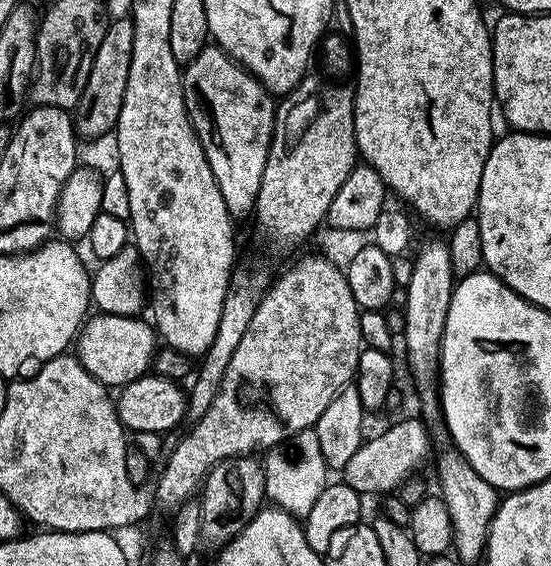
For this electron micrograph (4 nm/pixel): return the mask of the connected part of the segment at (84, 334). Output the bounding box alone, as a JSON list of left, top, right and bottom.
[76,312,156,388]

